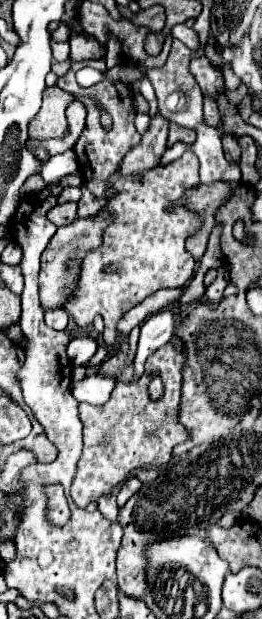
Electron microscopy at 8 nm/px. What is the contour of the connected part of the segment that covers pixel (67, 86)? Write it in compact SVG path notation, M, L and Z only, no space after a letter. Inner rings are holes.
M88 60L84 62L72 62L71 68L65 75L57 77L57 87L65 89L67 93L73 93L79 101L85 103L87 107L87 123L85 123L85 129L75 145L75 155L81 163L81 171L83 171L83 177L85 177L85 187L95 195L95 197L105 197L105 199L111 199L115 195L113 189L107 189L107 177L111 173L115 173L119 169L119 161L125 157L125 153L137 145L141 141L141 135L137 133L135 129L134 119L135 119L135 107L133 107L133 97L129 91L121 89L115 81L99 81L95 83L93 87L89 89L83 89L77 85L75 81L75 73L77 69L81 67L89 66L99 71L105 73L107 71L106 63L101 60ZM95 103L101 103L107 111L111 111L111 117L113 117L113 129L111 131L105 131L99 123L99 109Z

